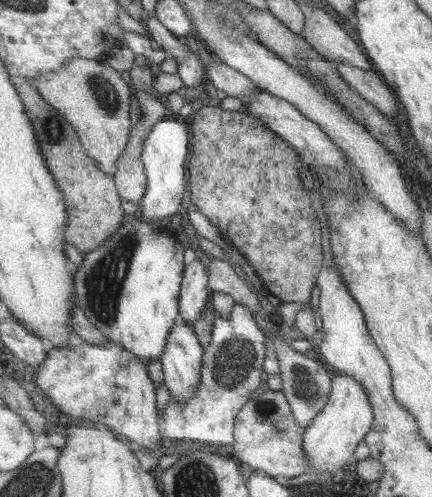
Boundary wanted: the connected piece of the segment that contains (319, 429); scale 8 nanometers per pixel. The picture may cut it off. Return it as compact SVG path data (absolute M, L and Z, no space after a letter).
M335 374L333 378L333 392L327 402L327 408L315 418L313 426L305 432L305 452L311 460L311 470L315 472L331 472L333 476L343 470L345 466L355 464L355 448L367 440L375 424L375 412L373 402L369 398L369 392L365 390L365 384L353 376L341 376Z

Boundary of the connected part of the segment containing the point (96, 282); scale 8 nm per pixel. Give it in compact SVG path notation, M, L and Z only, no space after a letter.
M129 216L123 222L123 228L107 240L101 248L83 256L83 266L75 270L77 284L77 304L87 312L89 320L115 344L125 346L129 352L137 354L147 366L151 360L161 358L169 346L169 336L181 320L181 290L185 282L183 254L185 238L175 228L169 228L171 222L161 226L151 226L139 216Z

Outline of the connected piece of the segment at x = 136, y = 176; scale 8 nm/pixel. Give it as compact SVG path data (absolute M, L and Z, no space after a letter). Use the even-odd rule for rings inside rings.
M137 90L137 98L143 108L143 118L139 124L133 126L133 134L129 138L129 148L125 148L125 156L121 156L121 162L117 164L115 182L119 188L119 194L123 200L129 202L141 202L149 190L149 176L143 164L143 148L147 136L153 132L155 124L171 116L173 112L169 106L165 108L163 102L159 102L155 96L147 92Z

